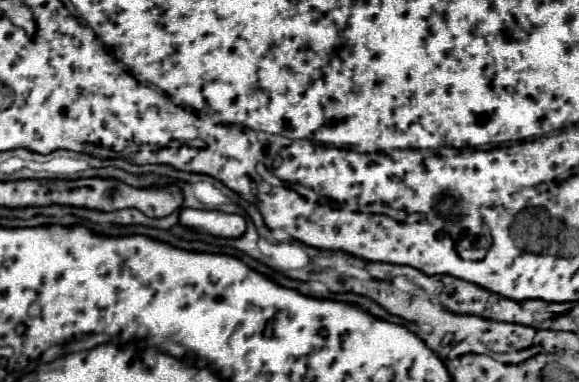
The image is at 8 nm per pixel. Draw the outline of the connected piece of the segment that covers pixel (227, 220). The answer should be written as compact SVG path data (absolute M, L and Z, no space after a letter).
M184 208L180 212L180 224L208 232L222 238L238 238L246 230L246 220L240 214L227 214L217 210L192 210Z

